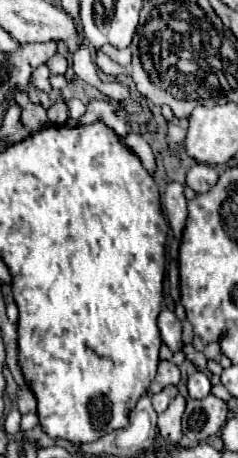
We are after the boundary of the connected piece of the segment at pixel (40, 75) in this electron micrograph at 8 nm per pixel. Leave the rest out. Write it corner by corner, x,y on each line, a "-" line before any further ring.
43,65
43,67
37,67
35,71
33,71
33,77
31,77
31,83
33,83
33,87
35,89
39,89
39,91
45,91
45,93
49,93
51,91
51,83
49,83
49,69
47,69
47,65

